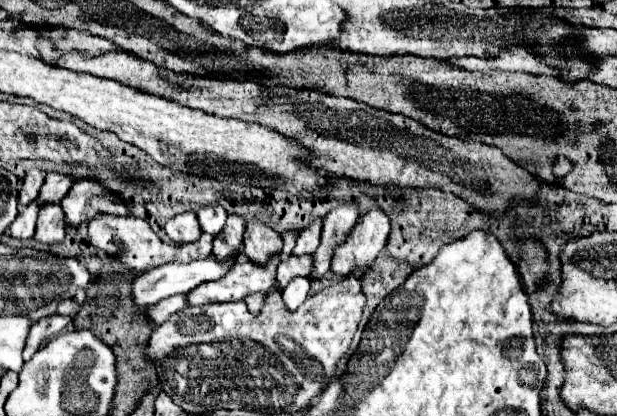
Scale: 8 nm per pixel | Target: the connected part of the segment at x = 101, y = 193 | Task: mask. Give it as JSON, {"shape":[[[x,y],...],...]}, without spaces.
{"shape":[[[94,178],[78,180],[60,204],[66,214],[66,224],[72,226],[88,222],[96,212],[108,210],[116,214],[128,214],[128,204],[118,194],[106,190],[104,184]]]}

